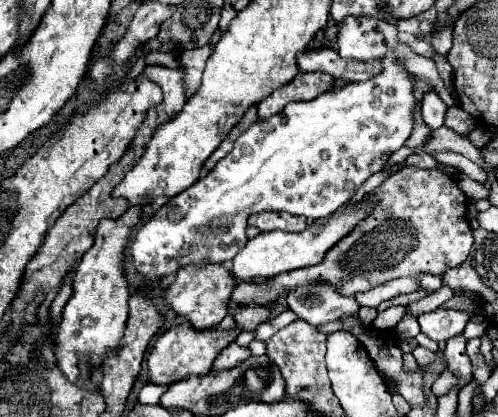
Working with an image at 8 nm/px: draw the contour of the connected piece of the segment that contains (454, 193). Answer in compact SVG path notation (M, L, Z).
M403 167L385 179L375 193L379 207L341 239L319 265L277 275L261 285L239 283L231 301L241 305L265 305L283 291L319 279L329 281L343 295L355 295L397 277L417 277L421 273L443 277L447 269L457 267L467 259L473 245L473 233L467 221L467 197L453 177L443 171Z

